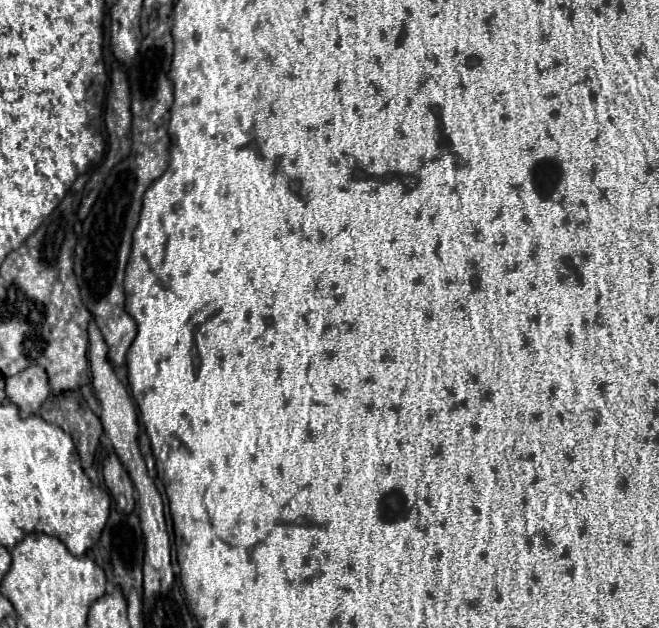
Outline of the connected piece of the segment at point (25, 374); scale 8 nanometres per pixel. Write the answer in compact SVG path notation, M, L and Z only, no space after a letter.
M28 367L18 375L6 379L6 397L18 405L20 417L34 415L48 397L48 377L42 367Z

